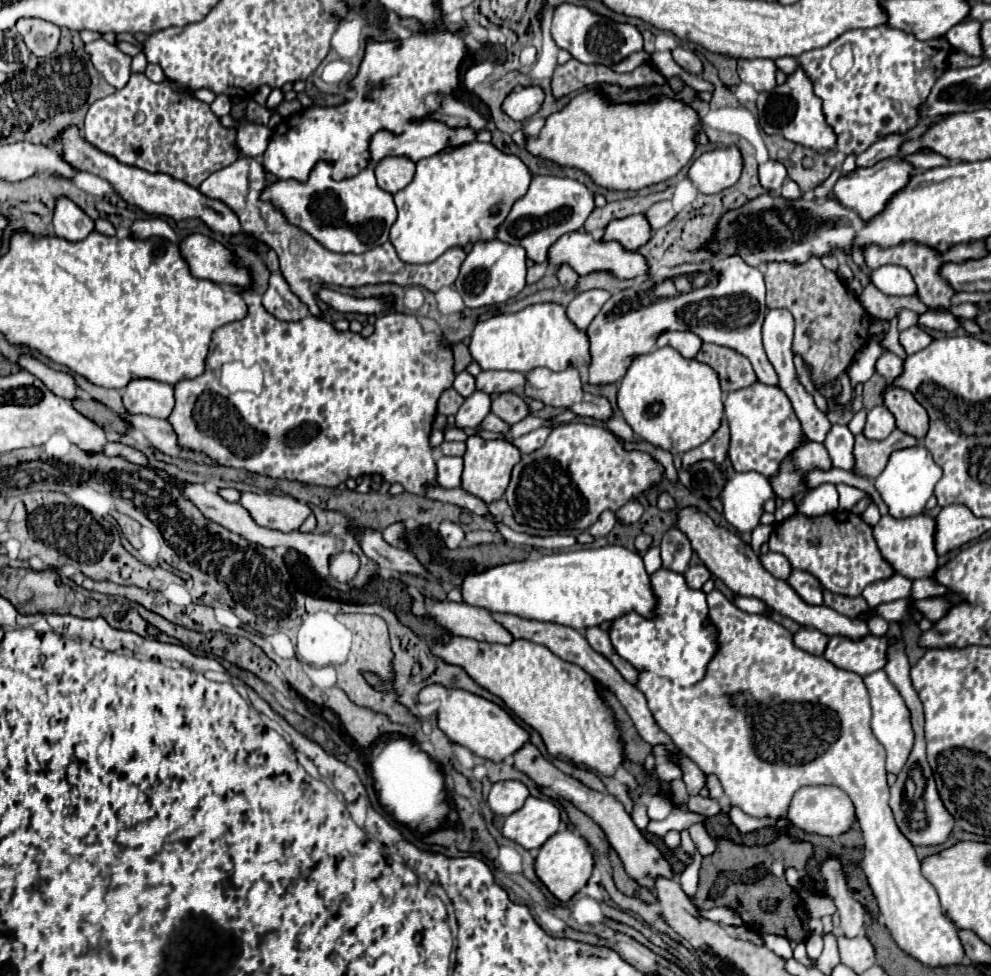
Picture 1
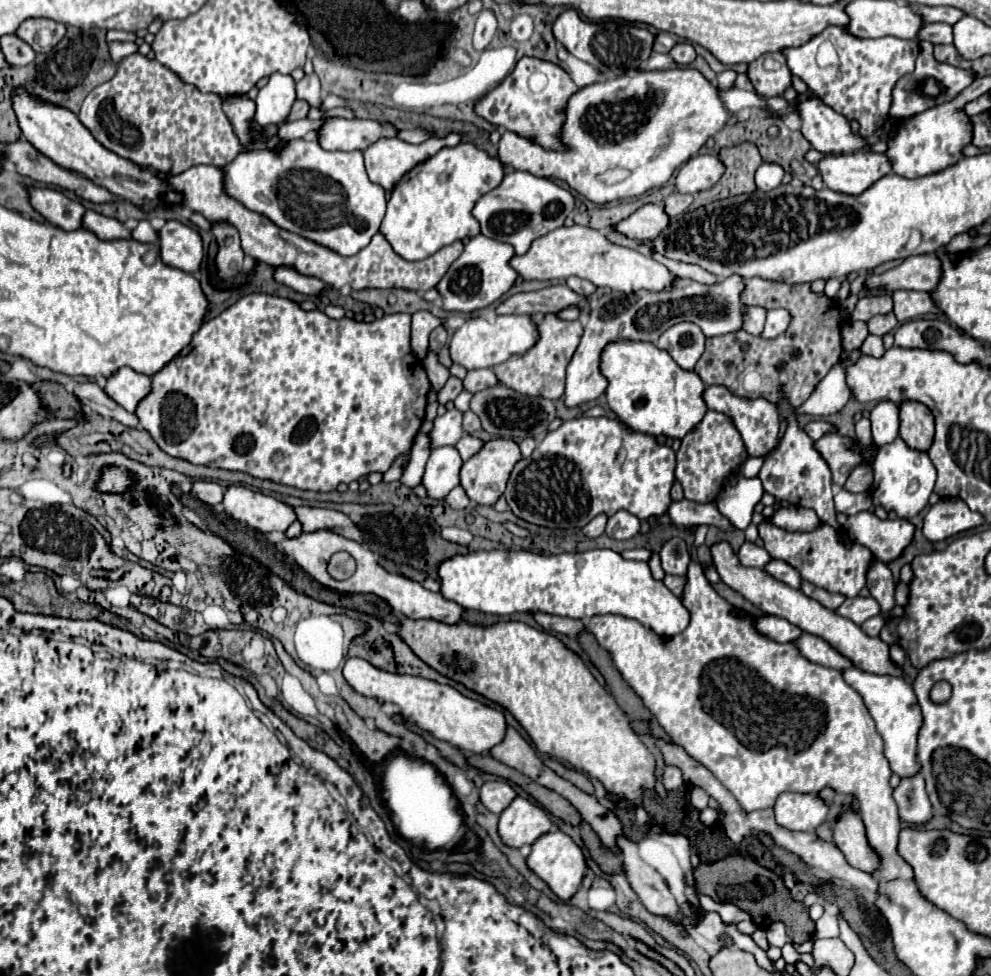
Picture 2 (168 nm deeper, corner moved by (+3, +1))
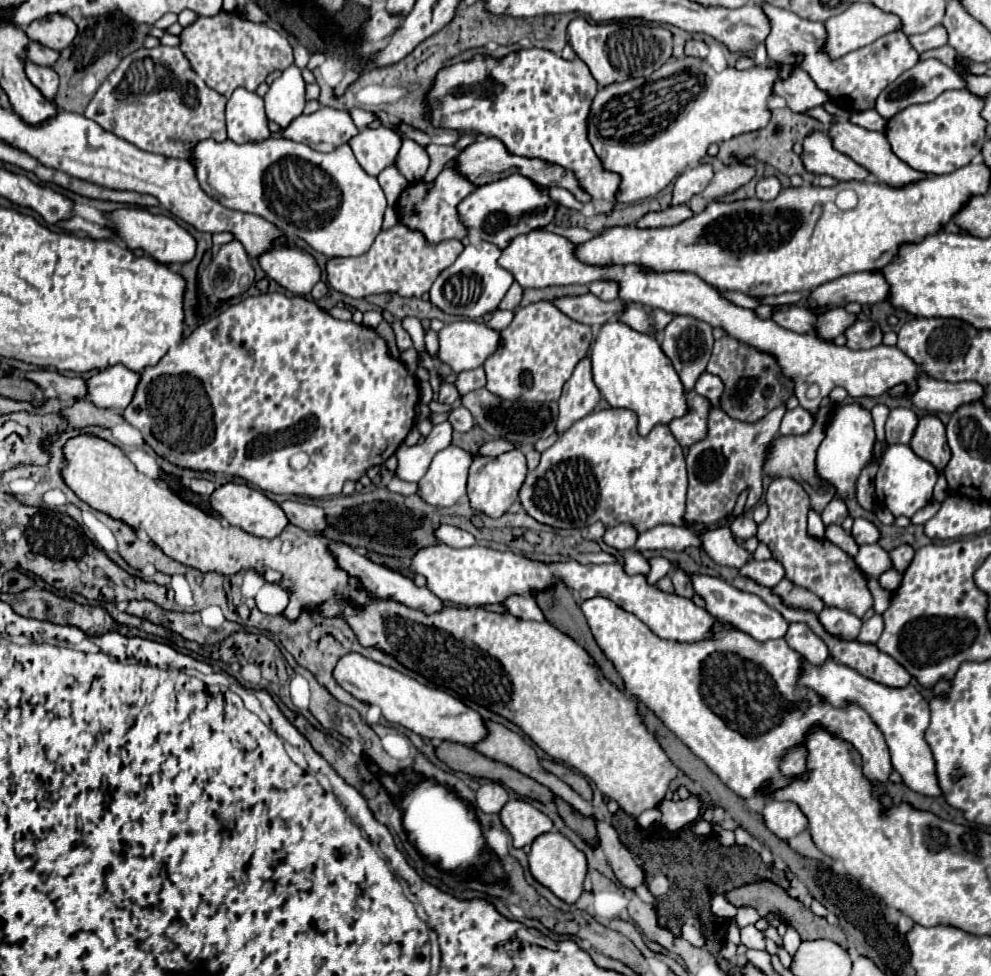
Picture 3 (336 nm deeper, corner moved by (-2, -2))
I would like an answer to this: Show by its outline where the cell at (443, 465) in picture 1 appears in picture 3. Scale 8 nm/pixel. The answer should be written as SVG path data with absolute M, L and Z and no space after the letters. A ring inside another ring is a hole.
M447 446L437 452L427 474L419 480L417 496L431 506L453 506L465 496L471 460L471 454L457 446Z

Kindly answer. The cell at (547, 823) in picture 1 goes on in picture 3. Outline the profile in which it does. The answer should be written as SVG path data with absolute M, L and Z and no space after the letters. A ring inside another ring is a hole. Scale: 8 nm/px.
M509 800L501 808L499 818L507 832L513 836L515 848L531 844L539 834L545 834L553 828L553 822L525 800Z

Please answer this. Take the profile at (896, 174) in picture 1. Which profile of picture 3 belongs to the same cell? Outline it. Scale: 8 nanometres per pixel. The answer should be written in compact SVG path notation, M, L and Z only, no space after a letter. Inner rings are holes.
M827 128L805 136L801 160L805 170L811 174L827 174L837 180L865 180L869 176L863 166L833 148Z

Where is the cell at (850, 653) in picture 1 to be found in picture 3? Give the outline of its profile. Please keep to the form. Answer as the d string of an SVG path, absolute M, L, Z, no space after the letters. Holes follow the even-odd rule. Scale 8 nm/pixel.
M803 622L789 624L785 640L787 640L787 644L795 652L799 652L803 658L807 658L815 666L819 666L821 662L825 662L827 656L829 656L827 644L807 624L803 624Z

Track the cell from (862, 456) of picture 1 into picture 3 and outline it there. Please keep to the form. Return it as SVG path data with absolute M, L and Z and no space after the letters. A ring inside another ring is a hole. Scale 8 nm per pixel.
M825 406L819 408L819 416L817 422L813 424L813 428L807 434L801 436L775 436L771 440L771 444L767 446L765 452L765 464L763 470L767 476L789 476L795 478L797 482L801 482L801 486L807 490L807 494L811 496L811 508L821 514L823 508L833 500L833 494L829 494L829 486L821 486L821 482L817 482L817 474L813 474L813 458L815 458L815 450L821 444L821 438L825 436L825 424L829 422L829 412L825 414Z

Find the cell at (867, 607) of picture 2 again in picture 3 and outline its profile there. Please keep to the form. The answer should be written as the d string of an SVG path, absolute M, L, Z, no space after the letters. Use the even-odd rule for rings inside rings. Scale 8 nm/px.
M823 608L817 614L817 620L825 628L827 634L841 638L841 640L855 640L859 630L861 630L861 620L847 610L837 610L837 608Z

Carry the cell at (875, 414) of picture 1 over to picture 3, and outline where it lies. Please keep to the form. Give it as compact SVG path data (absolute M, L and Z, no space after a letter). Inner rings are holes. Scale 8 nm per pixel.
M893 408L885 424L887 444L909 444L917 428L917 414L911 408Z

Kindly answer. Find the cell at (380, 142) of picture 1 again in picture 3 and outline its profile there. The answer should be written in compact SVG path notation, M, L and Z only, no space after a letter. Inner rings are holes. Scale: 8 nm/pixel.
M319 108L313 114L299 114L291 120L287 128L279 130L279 136L295 142L303 142L319 152L335 150L337 146L349 142L357 134L349 112L335 108Z

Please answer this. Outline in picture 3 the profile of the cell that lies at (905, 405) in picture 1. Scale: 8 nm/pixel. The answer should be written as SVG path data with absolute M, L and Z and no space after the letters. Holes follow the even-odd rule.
M925 416L919 420L919 426L911 440L911 448L917 456L931 462L939 472L951 458L951 450L945 440L945 426L937 416Z

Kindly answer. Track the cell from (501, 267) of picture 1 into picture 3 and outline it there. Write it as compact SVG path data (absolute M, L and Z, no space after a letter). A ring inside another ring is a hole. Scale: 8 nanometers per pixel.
M481 242L479 246L467 244L457 260L445 268L429 290L431 304L447 314L467 316L467 318L483 318L485 314L497 310L499 302L507 294L509 286L513 284L513 276L497 264L501 250L491 242Z

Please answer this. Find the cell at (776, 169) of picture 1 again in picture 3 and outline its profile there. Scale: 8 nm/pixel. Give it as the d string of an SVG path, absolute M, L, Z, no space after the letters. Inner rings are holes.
M775 176L769 178L761 178L757 182L757 198L759 200L773 200L781 190L781 182Z

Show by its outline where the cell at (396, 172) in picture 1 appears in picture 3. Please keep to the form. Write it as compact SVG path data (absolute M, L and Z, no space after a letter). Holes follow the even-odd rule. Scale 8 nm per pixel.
M367 126L349 140L349 146L361 168L367 174L377 176L381 170L393 164L395 154L399 154L401 148L401 138L385 126L379 128Z

